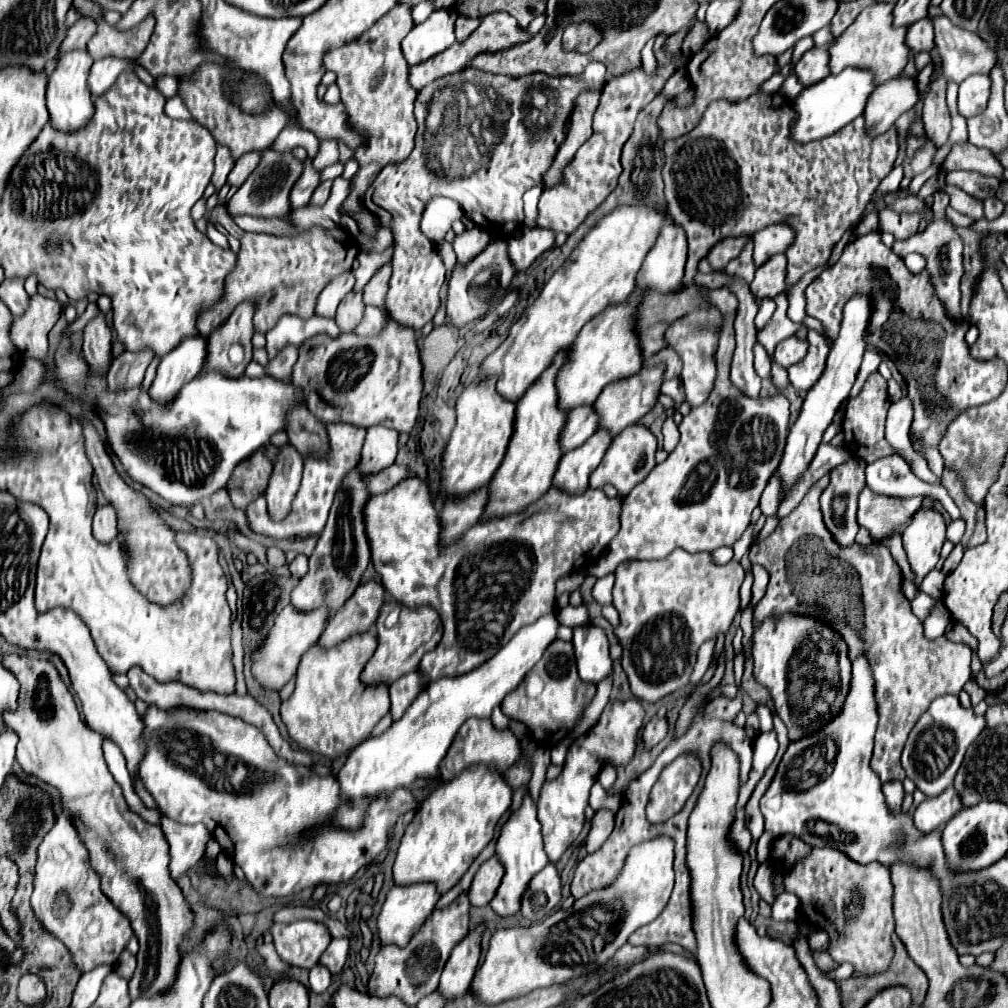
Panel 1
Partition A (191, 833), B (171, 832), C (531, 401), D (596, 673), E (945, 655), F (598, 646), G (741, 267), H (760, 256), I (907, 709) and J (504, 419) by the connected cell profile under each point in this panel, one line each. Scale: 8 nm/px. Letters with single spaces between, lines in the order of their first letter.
A B
C
D F
E I
G
H
J

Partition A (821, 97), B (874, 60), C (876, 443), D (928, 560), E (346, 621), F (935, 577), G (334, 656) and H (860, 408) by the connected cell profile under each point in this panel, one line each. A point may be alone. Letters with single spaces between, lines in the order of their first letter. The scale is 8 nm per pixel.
A
B
C H
D
E
F
G

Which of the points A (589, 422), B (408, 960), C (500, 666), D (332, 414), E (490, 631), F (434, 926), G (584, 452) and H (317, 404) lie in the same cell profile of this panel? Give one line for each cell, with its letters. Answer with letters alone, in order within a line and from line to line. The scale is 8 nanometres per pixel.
A
B F
C
D H
E
G

